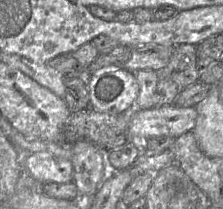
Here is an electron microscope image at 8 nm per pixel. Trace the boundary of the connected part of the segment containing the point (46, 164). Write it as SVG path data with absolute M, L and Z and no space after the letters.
M48 153L30 154L24 162L24 169L41 185L48 182L68 183L74 181L71 160L58 158Z

